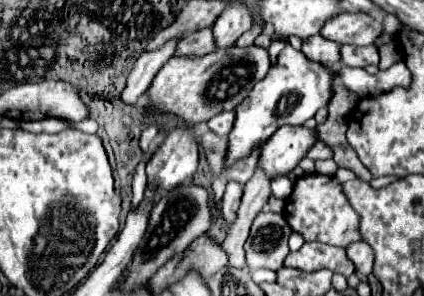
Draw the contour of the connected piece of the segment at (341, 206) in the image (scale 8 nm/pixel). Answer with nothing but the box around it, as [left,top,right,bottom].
[285,175,363,247]

